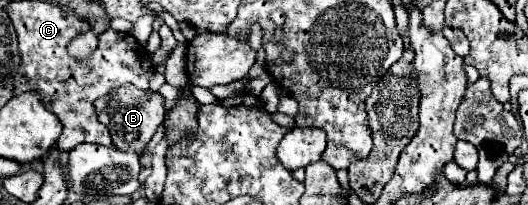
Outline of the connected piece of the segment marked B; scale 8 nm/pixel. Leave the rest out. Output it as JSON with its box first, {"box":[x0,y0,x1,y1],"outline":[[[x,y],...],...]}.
{"box":[95,85,165,153],"outline":[[[123,85],[123,87],[107,93],[107,97],[95,99],[95,111],[97,111],[99,121],[103,125],[107,125],[113,145],[119,149],[135,149],[137,153],[141,153],[143,147],[151,141],[153,133],[157,131],[157,125],[163,121],[163,115],[165,115],[163,97],[159,93],[141,91],[135,85]]]}

